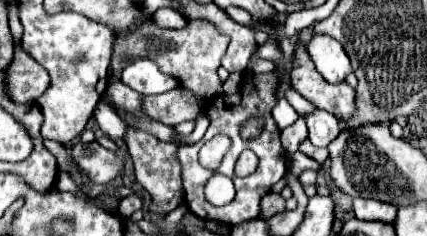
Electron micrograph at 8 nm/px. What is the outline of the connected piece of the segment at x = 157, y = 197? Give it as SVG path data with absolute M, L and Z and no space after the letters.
M128 126L128 132L126 132L124 140L126 140L128 152L130 152L132 162L134 162L136 178L152 196L152 202L150 202L148 210L156 212L156 214L170 214L174 208L178 208L178 196L184 196L182 178L180 178L180 164L176 160L178 146L176 144L166 144L166 142L158 140L156 136L148 134L148 132L140 132L132 126Z

